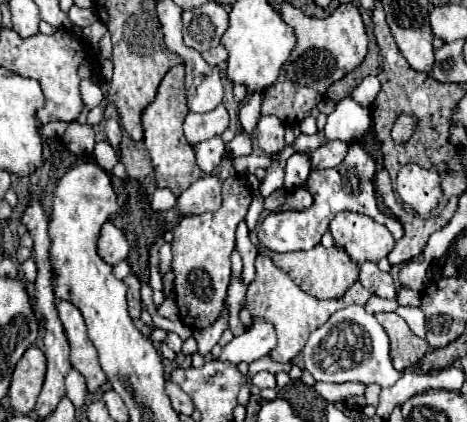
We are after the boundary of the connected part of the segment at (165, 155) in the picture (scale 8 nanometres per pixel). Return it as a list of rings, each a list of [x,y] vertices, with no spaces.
[[[176,65],[162,79],[154,103],[148,109],[144,109],[144,113],[142,113],[144,143],[152,157],[156,185],[170,189],[176,197],[182,191],[186,191],[196,179],[202,177],[202,171],[194,159],[194,147],[188,143],[188,139],[184,139],[182,123],[184,123],[186,115],[188,115],[188,101],[186,101],[186,91],[184,91],[184,67]]]

